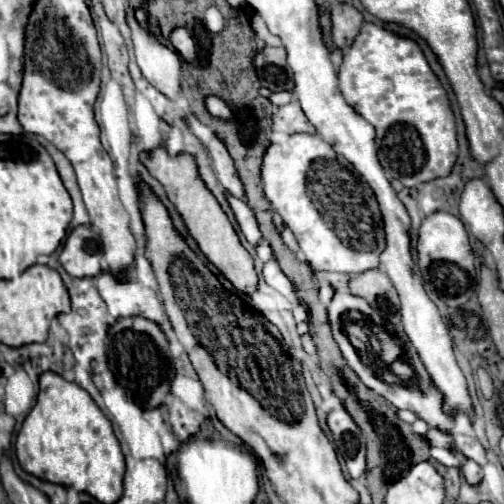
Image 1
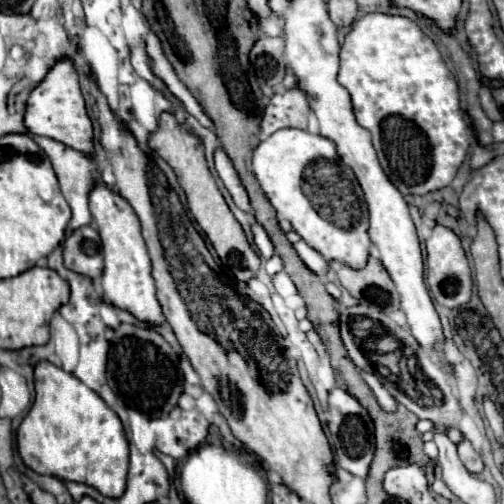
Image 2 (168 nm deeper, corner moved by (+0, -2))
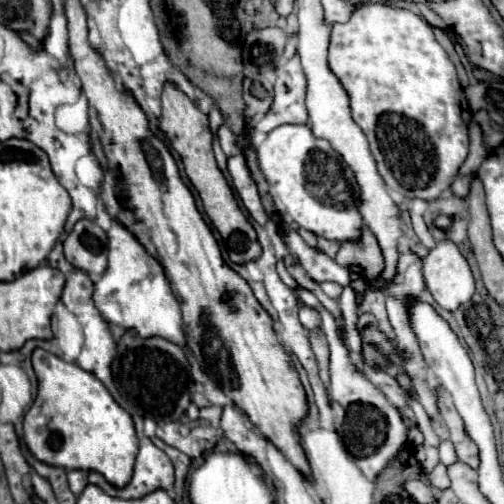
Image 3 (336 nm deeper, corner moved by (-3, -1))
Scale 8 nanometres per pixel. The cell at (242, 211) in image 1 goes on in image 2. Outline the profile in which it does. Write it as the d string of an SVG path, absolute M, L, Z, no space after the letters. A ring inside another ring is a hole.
M258 222L252 224L252 234L254 234L254 242L256 242L260 254L262 254L264 258L270 258L272 252L274 252L274 248L272 248L272 242L270 242L268 234L264 232L264 228L262 228Z

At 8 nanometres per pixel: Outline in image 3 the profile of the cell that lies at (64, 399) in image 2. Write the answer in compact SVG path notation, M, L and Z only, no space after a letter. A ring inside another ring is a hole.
M35 349L31 361L39 379L39 391L31 409L25 413L23 419L23 439L27 447L33 451L33 455L39 461L47 465L65 467L65 469L93 469L105 475L105 479L111 485L125 487L131 481L135 455L139 451L131 415L117 405L117 401L111 397L107 387L95 375L83 371L77 363L67 363L45 349Z

